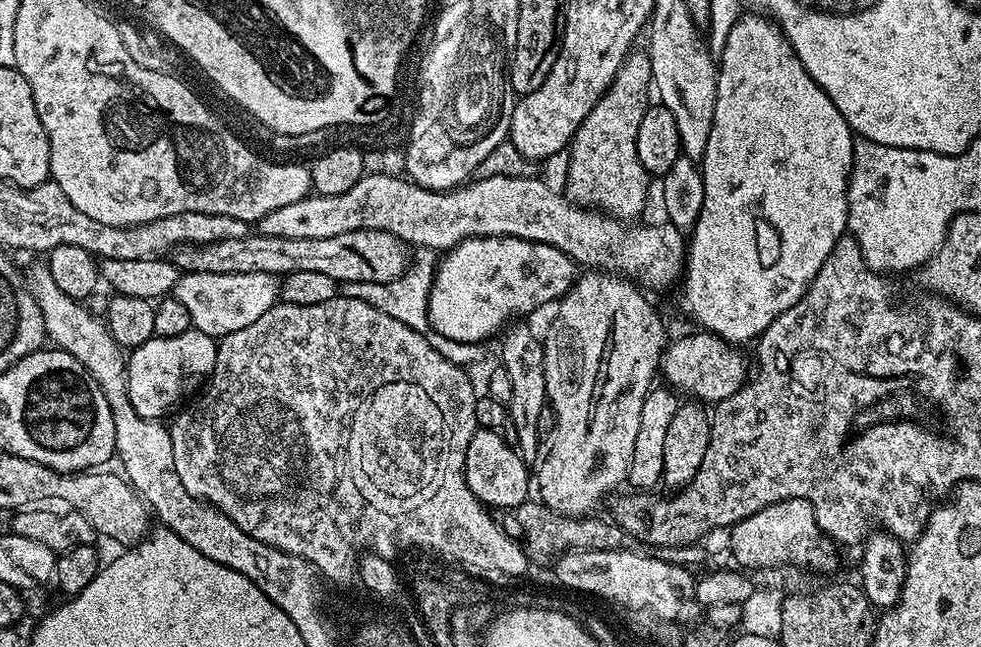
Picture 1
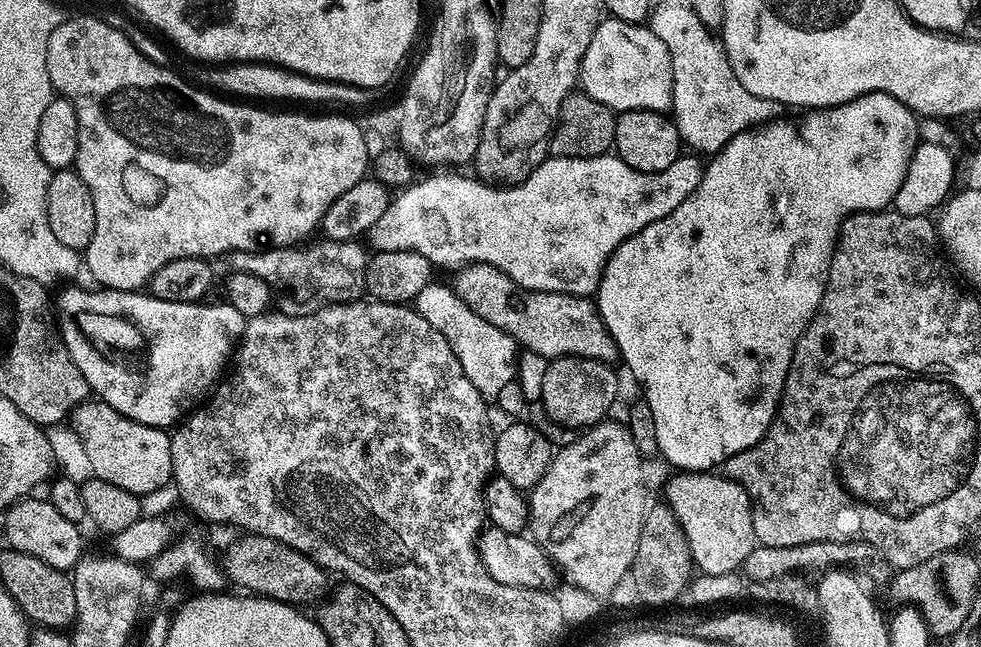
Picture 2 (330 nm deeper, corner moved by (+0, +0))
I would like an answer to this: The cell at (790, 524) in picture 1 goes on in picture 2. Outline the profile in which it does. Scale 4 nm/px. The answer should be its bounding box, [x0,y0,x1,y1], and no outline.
[666,471,757,574]

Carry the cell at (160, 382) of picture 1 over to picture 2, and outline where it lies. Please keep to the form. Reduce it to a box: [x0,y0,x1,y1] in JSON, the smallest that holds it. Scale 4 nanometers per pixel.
[58,286,245,430]

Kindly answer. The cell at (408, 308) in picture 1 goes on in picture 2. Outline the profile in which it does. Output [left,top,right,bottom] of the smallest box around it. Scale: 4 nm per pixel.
[414,282,518,401]

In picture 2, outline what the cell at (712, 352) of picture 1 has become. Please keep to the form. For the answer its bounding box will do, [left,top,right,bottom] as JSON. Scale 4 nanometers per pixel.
[454,263,617,362]

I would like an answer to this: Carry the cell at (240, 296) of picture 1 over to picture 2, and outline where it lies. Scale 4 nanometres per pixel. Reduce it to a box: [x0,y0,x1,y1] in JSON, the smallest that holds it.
[366,154,702,297]

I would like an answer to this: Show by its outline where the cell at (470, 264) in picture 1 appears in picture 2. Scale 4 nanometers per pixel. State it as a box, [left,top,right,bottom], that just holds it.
[594,92,920,473]

